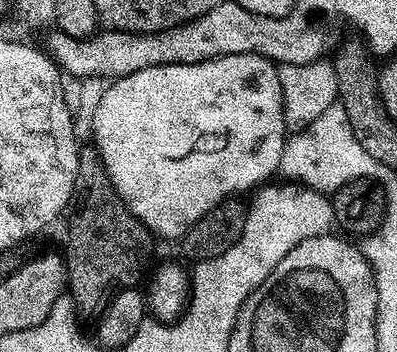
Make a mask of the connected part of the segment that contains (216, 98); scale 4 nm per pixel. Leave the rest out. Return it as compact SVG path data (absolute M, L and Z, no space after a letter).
M222 55L200 63L157 65L141 69L137 73L129 73L129 77L114 80L108 87L111 88L100 94L100 104L94 107L94 116L89 123L92 133L95 134L93 146L99 153L99 160L107 169L107 175L111 178L116 193L122 197L129 210L150 229L152 236L164 235L167 239L175 239L178 235L186 236L200 219L206 219L209 213L216 210L215 206L222 199L227 199L238 191L247 191L250 187L258 188L272 178L271 174L274 176L278 172L281 153L287 144L289 132L283 120L279 67L270 59L263 59L259 55Z

